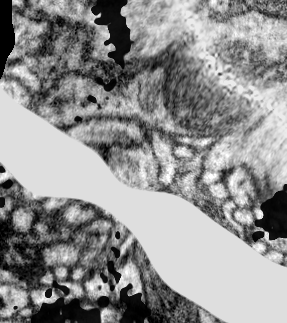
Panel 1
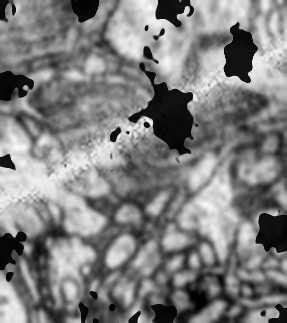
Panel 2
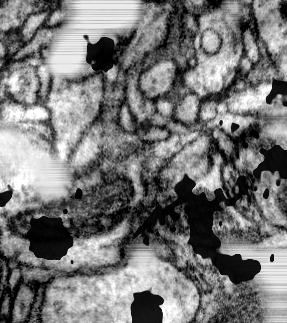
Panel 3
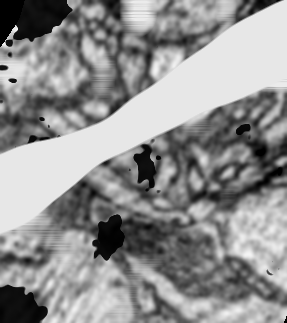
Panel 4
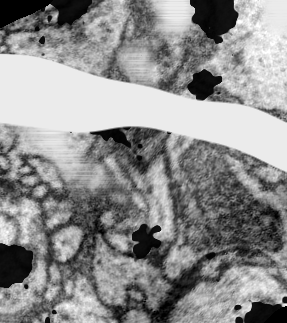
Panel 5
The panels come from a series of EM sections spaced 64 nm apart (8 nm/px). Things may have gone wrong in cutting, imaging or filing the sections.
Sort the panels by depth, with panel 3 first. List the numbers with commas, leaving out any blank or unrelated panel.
3, 2, 5, 4, 1

